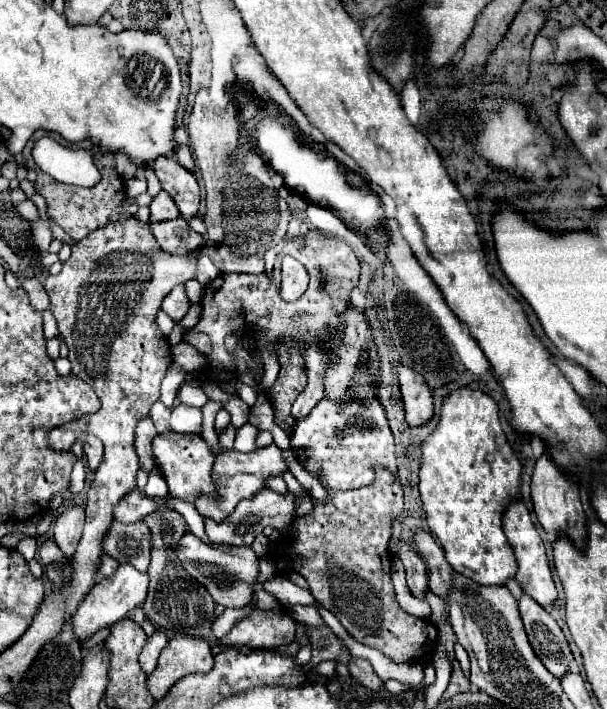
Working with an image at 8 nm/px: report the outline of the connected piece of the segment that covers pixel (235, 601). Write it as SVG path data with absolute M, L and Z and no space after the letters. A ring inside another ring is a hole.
M187 532L179 542L177 556L183 562L183 568L209 590L215 604L223 608L243 608L253 600L253 584L257 580L259 558L251 548L235 548L233 554L223 554L207 548L207 544L203 544L197 536Z

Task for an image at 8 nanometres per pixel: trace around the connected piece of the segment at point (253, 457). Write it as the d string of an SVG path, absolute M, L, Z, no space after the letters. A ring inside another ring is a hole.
M271 444L267 448L261 448L257 452L251 452L251 454L243 454L243 452L237 452L237 450L227 450L225 454L215 458L215 466L211 470L213 486L215 486L215 492L221 496L221 502L213 500L211 496L199 496L197 502L195 502L195 508L201 516L211 518L219 524L229 516L229 512L235 510L235 506L241 500L251 498L255 492L259 492L259 488L265 486L267 476L281 476L285 470L287 470L285 460L281 458L281 450L275 444Z

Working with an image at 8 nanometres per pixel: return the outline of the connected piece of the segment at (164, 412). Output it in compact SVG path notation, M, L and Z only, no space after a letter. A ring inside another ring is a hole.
M155 402L155 404L151 406L149 418L153 420L153 424L155 424L155 428L157 428L159 432L165 432L165 430L169 428L169 412L171 412L171 410L167 410L161 402Z

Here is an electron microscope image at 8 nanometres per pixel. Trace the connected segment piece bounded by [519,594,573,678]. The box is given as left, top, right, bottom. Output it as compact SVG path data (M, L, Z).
M523 594L519 602L519 612L523 618L531 648L535 650L539 660L553 676L557 678L565 676L573 664L573 654L569 650L569 644L559 624L543 606L539 606L527 594Z

